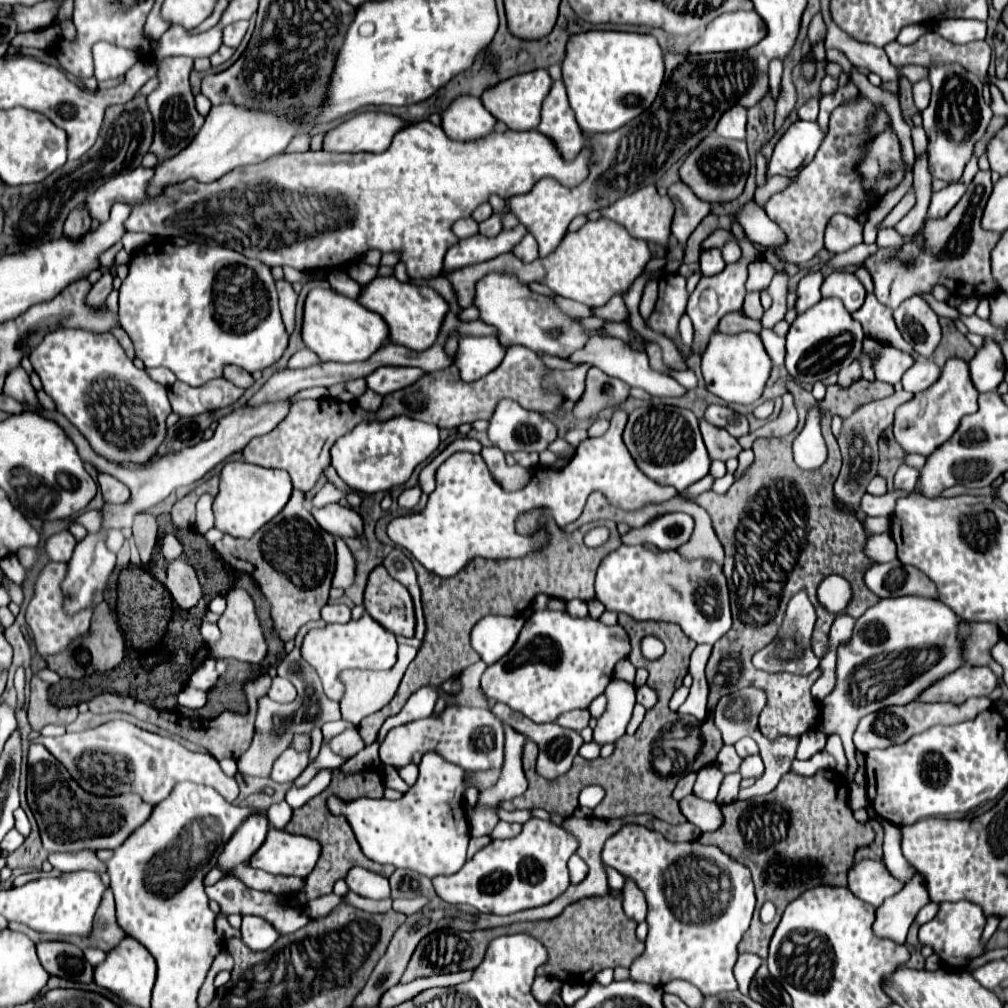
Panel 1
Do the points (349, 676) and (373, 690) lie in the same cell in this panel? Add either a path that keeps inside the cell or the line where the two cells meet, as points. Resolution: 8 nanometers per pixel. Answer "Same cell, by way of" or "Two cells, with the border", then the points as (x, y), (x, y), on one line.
Same cell, by way of (360, 687)

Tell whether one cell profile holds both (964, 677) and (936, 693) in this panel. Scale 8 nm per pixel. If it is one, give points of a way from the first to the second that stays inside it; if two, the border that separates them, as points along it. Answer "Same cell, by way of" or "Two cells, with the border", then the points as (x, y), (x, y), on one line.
Same cell, by way of (951, 687)

